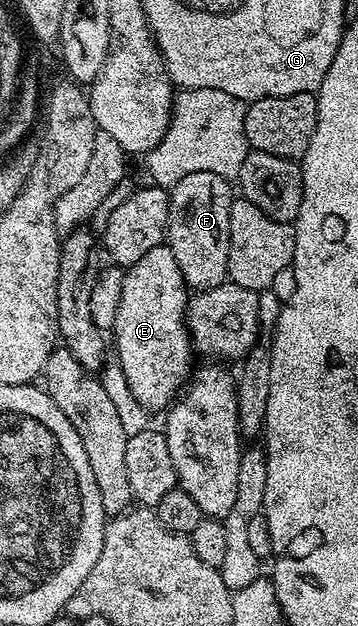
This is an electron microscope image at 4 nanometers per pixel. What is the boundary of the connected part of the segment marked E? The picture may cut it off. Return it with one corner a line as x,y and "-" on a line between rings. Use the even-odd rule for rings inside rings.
165,243
153,247
153,251
137,263
133,263
123,274
121,287
121,304
117,307
115,327
113,330
113,353
124,372
125,383
132,392
133,399
145,410
166,410
174,402
177,394
188,384
193,373
191,353
193,342
191,334
187,332
187,302
189,290
185,279
181,275
181,267
177,267
177,259
173,259
171,249

